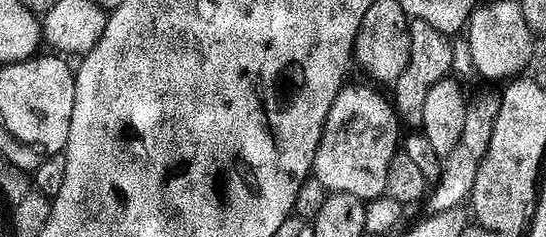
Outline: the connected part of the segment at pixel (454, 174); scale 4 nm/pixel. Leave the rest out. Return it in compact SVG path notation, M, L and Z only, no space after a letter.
M497 89L486 90L469 99L460 140L456 140L456 148L452 148L452 152L445 155L440 168L440 181L437 183L439 186L429 191L431 211L444 212L444 208L463 205L469 199L476 172L480 168L480 160L484 160L484 152L488 152L488 140L492 140L492 128L496 125L501 103L502 95Z

